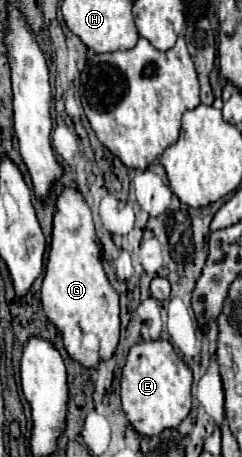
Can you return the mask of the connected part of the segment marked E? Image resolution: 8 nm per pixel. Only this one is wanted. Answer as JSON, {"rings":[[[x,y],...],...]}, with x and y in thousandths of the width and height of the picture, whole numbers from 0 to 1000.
{"rings":[[[579,746],[529,772],[504,807],[504,895],[537,930],[603,956],[661,952],[686,939],[719,939],[793,893],[793,812],[719,772],[719,759],[678,746]]]}

